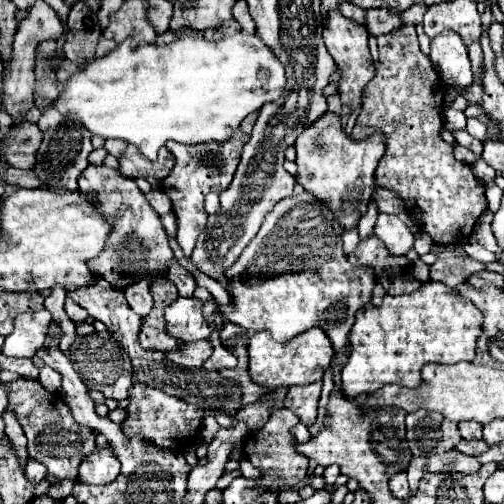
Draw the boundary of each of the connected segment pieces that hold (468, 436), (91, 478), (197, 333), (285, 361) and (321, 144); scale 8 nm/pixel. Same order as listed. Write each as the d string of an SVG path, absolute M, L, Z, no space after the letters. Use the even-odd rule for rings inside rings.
M459 422L459 432L465 440L479 440L481 438L481 424L479 422Z
M111 446L103 450L95 450L81 466L79 466L79 480L87 484L109 484L119 476L121 464L115 458Z
M177 298L165 308L167 334L181 342L193 342L209 338L215 330L203 316L203 302L197 298Z
M309 328L307 332L295 336L293 340L289 340L287 344L279 344L277 340L273 340L273 336L263 330L257 332L249 338L249 374L253 378L253 382L257 382L259 386L265 388L289 388L289 386L297 386L297 384L311 384L323 378L323 372L329 368L335 350L331 346L331 340L327 338L327 334L321 328Z
M329 112L321 116L311 128L307 128L295 142L297 148L297 184L301 184L315 200L325 202L335 214L337 224L345 230L355 228L359 218L367 212L371 196L375 192L375 168L383 158L383 136L367 140L351 140L339 122L339 116ZM323 150L323 154L321 154Z

